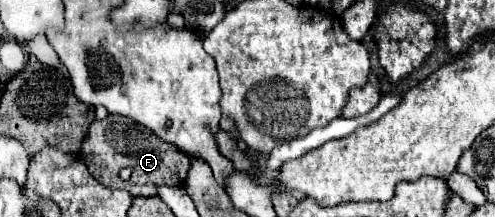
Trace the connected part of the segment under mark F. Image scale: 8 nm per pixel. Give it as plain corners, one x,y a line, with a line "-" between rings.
108,115
104,121
94,119
86,139
82,141
80,157
94,179
104,187
126,189
134,197
156,195
158,185
184,185
190,167
190,159
178,147
172,147
170,143
154,135
148,127
122,115

